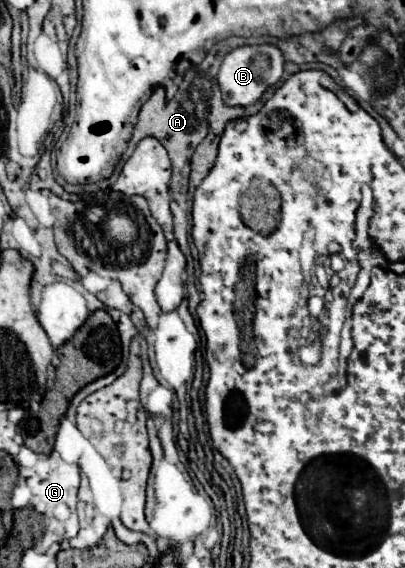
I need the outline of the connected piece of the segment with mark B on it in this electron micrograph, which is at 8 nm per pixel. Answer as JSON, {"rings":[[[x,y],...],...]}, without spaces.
{"rings":[[[243,45],[231,51],[219,69],[217,81],[221,87],[221,97],[227,107],[249,107],[261,99],[261,95],[275,85],[283,75],[283,53],[273,45]]]}

